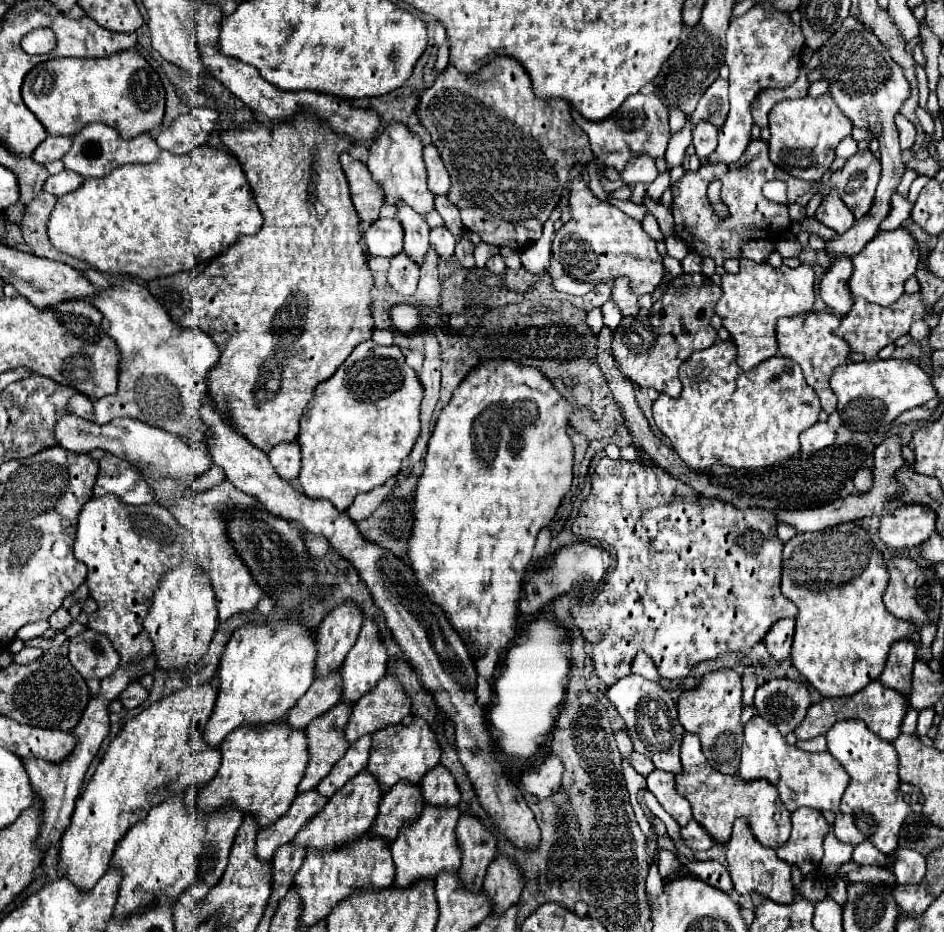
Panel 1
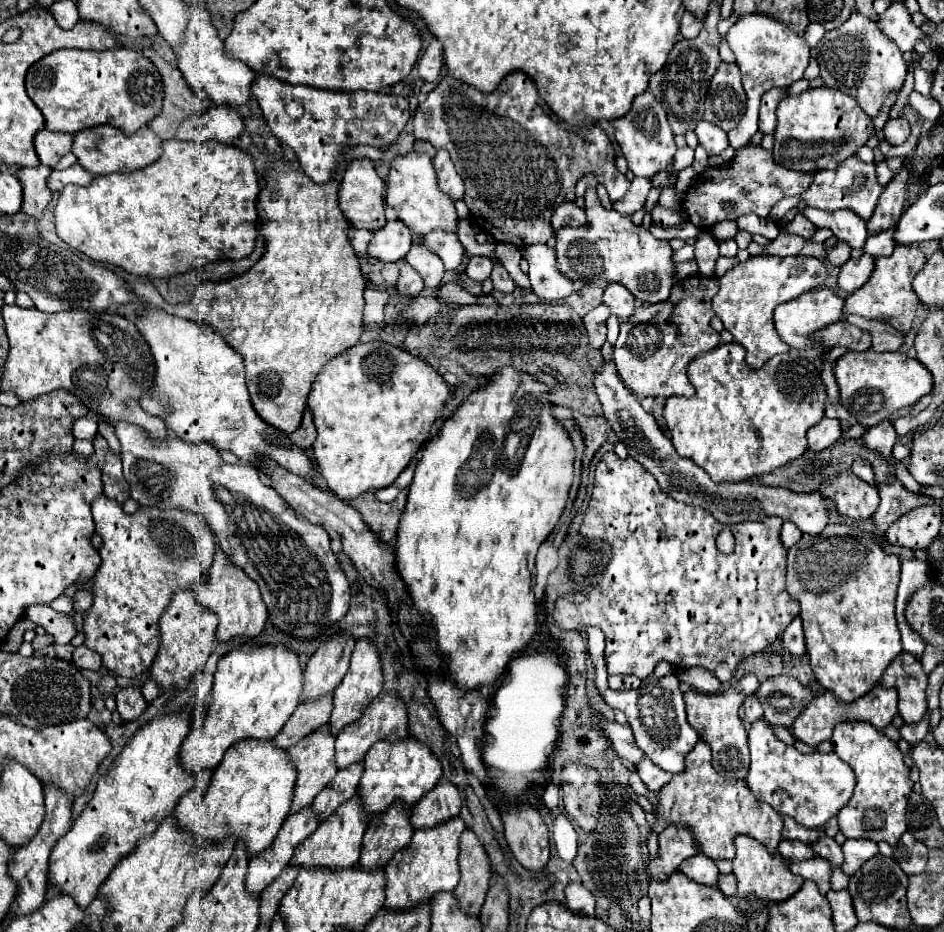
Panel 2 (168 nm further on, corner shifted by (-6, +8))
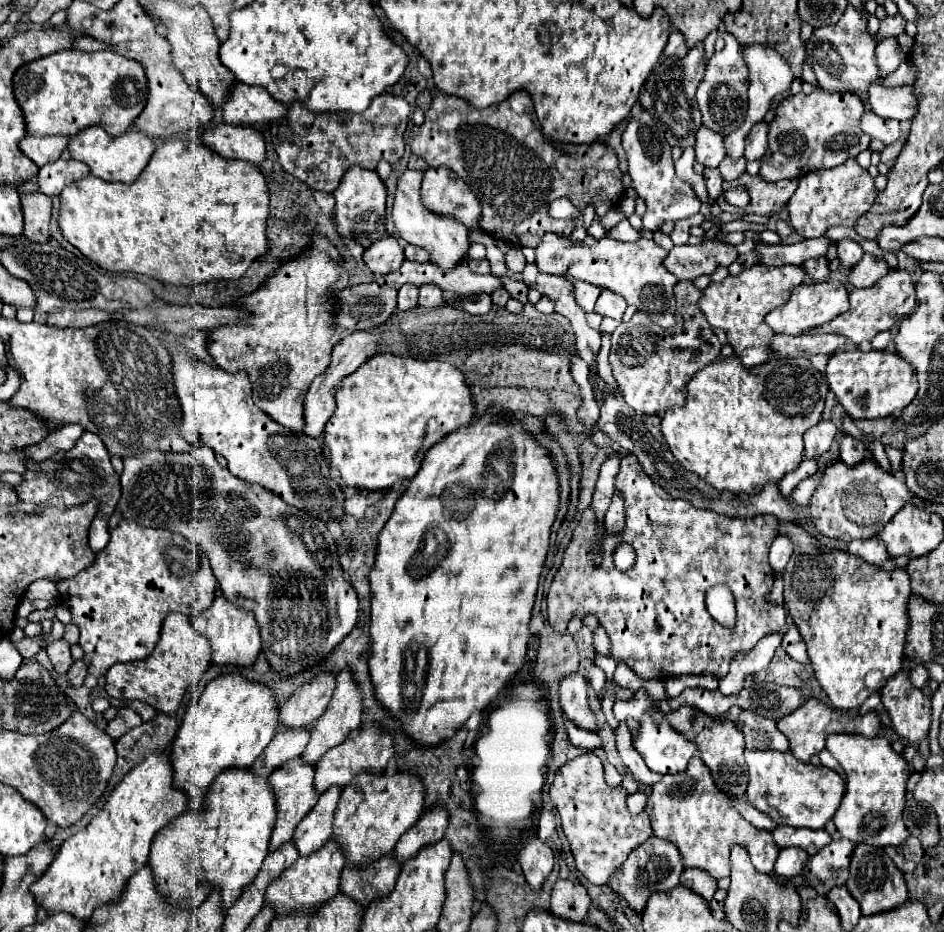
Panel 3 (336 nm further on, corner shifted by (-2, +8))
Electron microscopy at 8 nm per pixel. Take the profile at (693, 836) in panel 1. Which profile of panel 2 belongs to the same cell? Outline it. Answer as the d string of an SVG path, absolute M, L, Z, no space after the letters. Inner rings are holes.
M668 825L660 835L660 855L658 859L648 859L648 873L650 877L664 879L666 875L674 873L678 865L698 853L698 843L692 831L686 825Z

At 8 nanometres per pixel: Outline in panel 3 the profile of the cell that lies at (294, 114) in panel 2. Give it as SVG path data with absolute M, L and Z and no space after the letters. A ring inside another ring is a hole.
M380 95L362 115L346 113L306 113L300 105L288 105L288 125L272 125L278 135L276 153L286 173L300 179L314 191L332 193L342 175L358 165L362 169L376 169L378 161L398 163L404 153L404 131L408 127L410 105L404 97Z

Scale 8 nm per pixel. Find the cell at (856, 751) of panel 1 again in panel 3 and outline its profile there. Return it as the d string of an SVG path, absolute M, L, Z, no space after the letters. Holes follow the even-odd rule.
M832 735L826 741L826 749L846 773L846 795L834 817L838 833L852 843L864 841L876 847L900 845L906 841L910 833L902 821L902 809L906 803L906 781L910 777L910 769L904 757L898 755L884 737L868 739Z

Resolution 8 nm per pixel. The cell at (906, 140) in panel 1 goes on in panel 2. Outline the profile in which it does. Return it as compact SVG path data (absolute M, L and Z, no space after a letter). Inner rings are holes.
M898 117L884 125L884 135L890 145L902 145L910 137L910 123L906 117Z

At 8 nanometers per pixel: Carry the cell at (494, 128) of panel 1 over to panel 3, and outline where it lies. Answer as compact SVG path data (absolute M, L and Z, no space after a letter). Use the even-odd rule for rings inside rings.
M516 91L500 105L488 107L482 111L472 109L466 101L458 97L434 93L434 101L432 101L432 107L426 111L424 125L420 125L416 129L416 135L410 137L412 151L418 157L422 157L430 167L452 169L460 179L464 179L470 185L472 191L476 191L476 197L480 199L484 209L484 215L480 221L482 229L494 239L510 241L516 247L536 247L544 233L556 233L564 237L572 233L574 223L560 223L548 215L548 205L554 199L568 197L572 205L578 207L580 211L592 205L596 209L596 215L602 217L606 211L618 205L624 193L622 173L618 169L618 157L614 149L610 149L604 143L592 143L592 145L578 145L574 153L562 153L544 137L544 133L536 129L532 119L532 109L534 105L526 91Z

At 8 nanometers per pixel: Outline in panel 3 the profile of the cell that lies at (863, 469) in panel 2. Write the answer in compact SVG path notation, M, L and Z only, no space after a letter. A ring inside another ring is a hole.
M842 429L842 441L840 441L840 459L846 463L846 465L856 465L858 461L862 461L866 457L866 449L862 445L860 439L854 439L852 435L848 435L844 429Z

